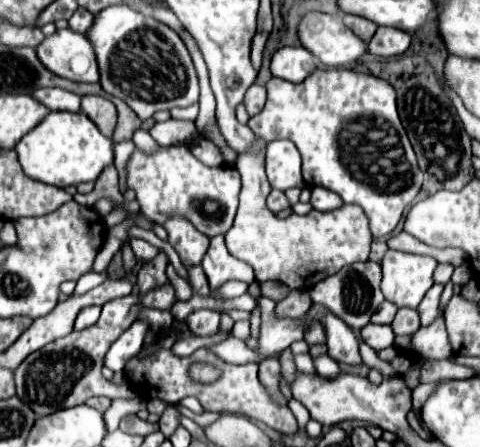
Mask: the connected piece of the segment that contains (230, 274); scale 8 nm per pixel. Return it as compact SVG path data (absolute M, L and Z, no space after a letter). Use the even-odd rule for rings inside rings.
M224 236L210 238L210 248L202 260L202 268L206 272L206 278L208 278L214 294L218 294L220 286L228 280L252 282L252 278L254 278L252 266L234 258L228 252L228 248L224 244Z

